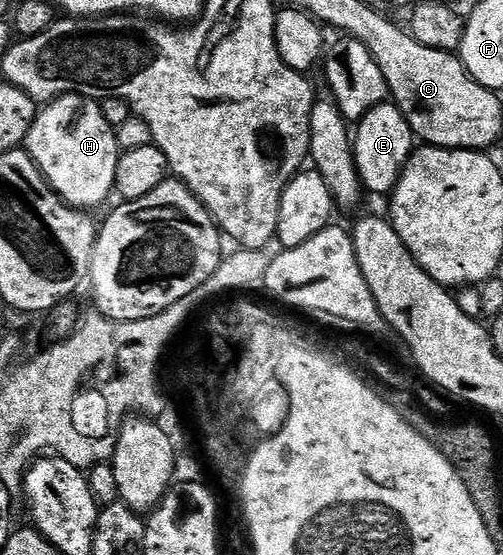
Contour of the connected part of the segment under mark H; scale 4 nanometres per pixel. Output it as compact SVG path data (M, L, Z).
M64 94L54 102L46 103L36 113L27 133L25 149L40 172L46 176L48 184L68 206L91 212L94 211L94 206L99 206L107 197L112 197L115 189L117 160L121 153L115 131L116 127L105 120L102 105L96 99L86 98L84 94Z

